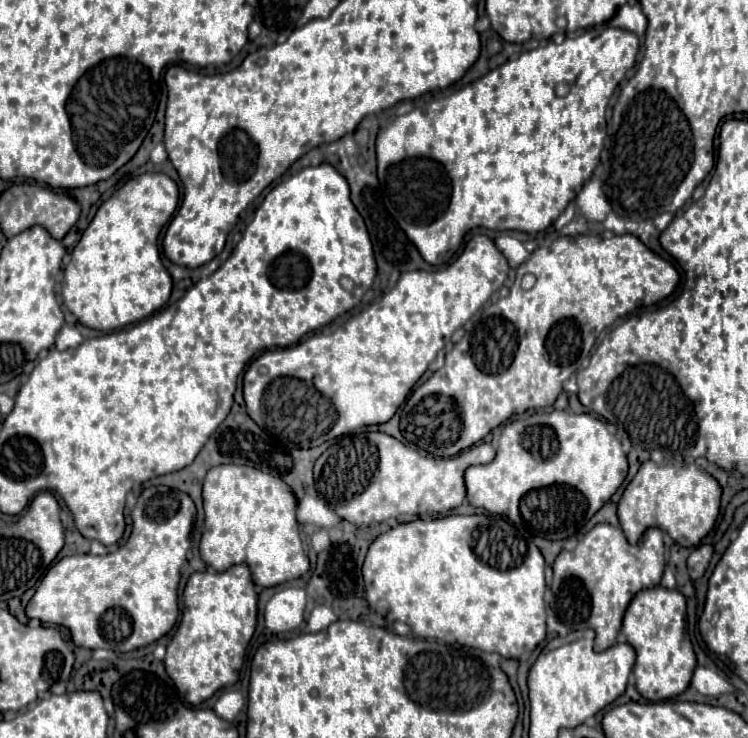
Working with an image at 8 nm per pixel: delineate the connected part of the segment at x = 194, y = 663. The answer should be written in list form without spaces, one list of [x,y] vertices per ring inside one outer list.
[[[234,564],[226,572],[194,572],[184,588],[182,622],[176,628],[164,666],[186,702],[198,706],[216,690],[238,680],[246,646],[256,630],[256,588],[246,564]]]

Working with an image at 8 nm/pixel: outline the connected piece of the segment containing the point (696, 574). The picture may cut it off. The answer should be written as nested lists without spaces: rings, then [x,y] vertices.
[[[700,544],[700,546],[696,546],[696,550],[688,556],[688,574],[690,574],[690,578],[692,580],[698,580],[704,572],[706,572],[706,568],[708,568],[708,564],[710,564],[710,544]]]

